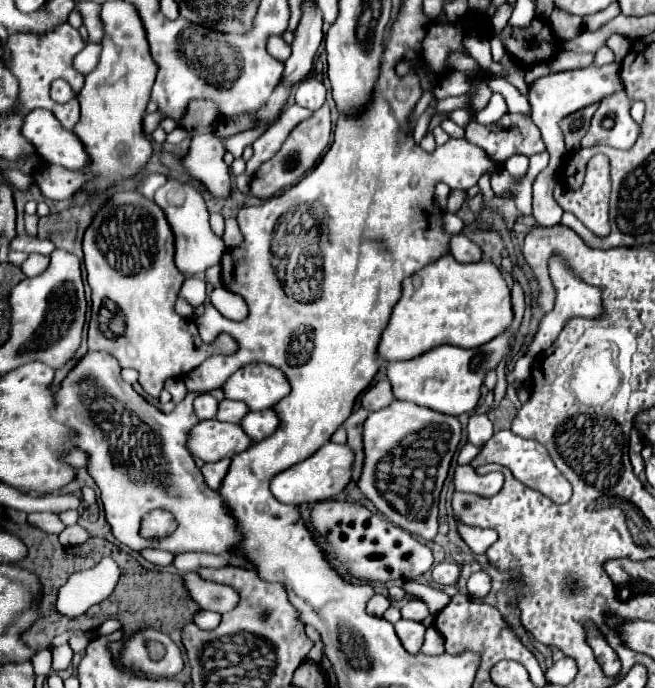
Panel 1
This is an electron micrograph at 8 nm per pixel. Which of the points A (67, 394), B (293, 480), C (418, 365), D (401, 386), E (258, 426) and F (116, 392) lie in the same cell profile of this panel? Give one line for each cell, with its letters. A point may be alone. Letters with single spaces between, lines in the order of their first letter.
A F
B
C D
E

